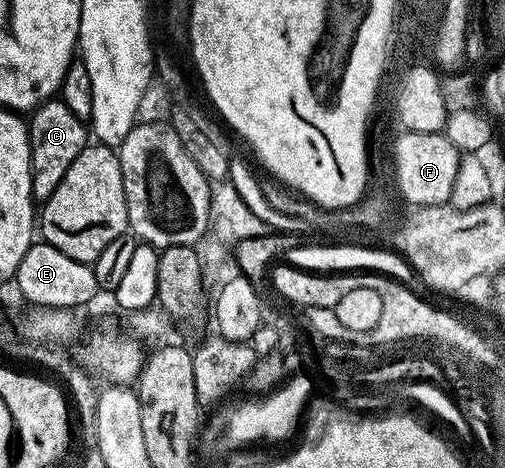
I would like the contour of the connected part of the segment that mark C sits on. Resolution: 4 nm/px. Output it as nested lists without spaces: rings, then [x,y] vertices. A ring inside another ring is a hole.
[[[60,98],[46,100],[33,109],[27,120],[29,126],[29,145],[31,146],[31,166],[33,167],[33,199],[44,202],[55,194],[55,186],[63,182],[63,174],[71,167],[71,162],[90,143],[91,132],[86,121],[75,118]]]

